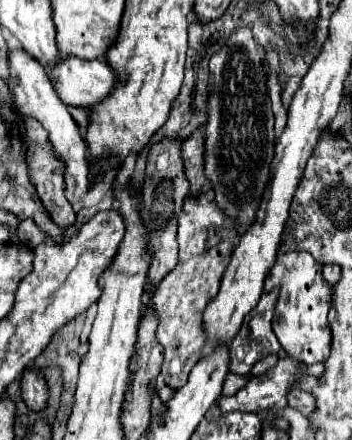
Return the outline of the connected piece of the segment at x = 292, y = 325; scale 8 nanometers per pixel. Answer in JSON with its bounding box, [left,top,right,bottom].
[265,251,333,365]

